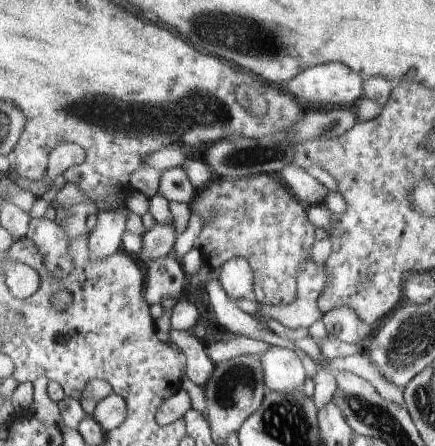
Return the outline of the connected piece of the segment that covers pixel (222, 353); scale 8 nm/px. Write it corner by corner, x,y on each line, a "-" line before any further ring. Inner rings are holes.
236,335
230,340
222,340
222,342
213,344
209,347
208,353
215,363
221,363
243,355
262,357
262,354
266,354
270,348
272,345
264,340
254,340
248,336

